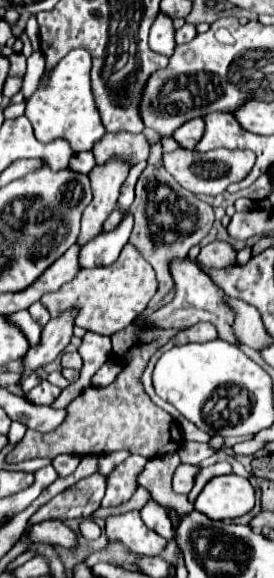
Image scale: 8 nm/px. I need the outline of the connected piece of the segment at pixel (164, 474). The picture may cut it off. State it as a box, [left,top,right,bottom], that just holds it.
[140,453,194,515]

